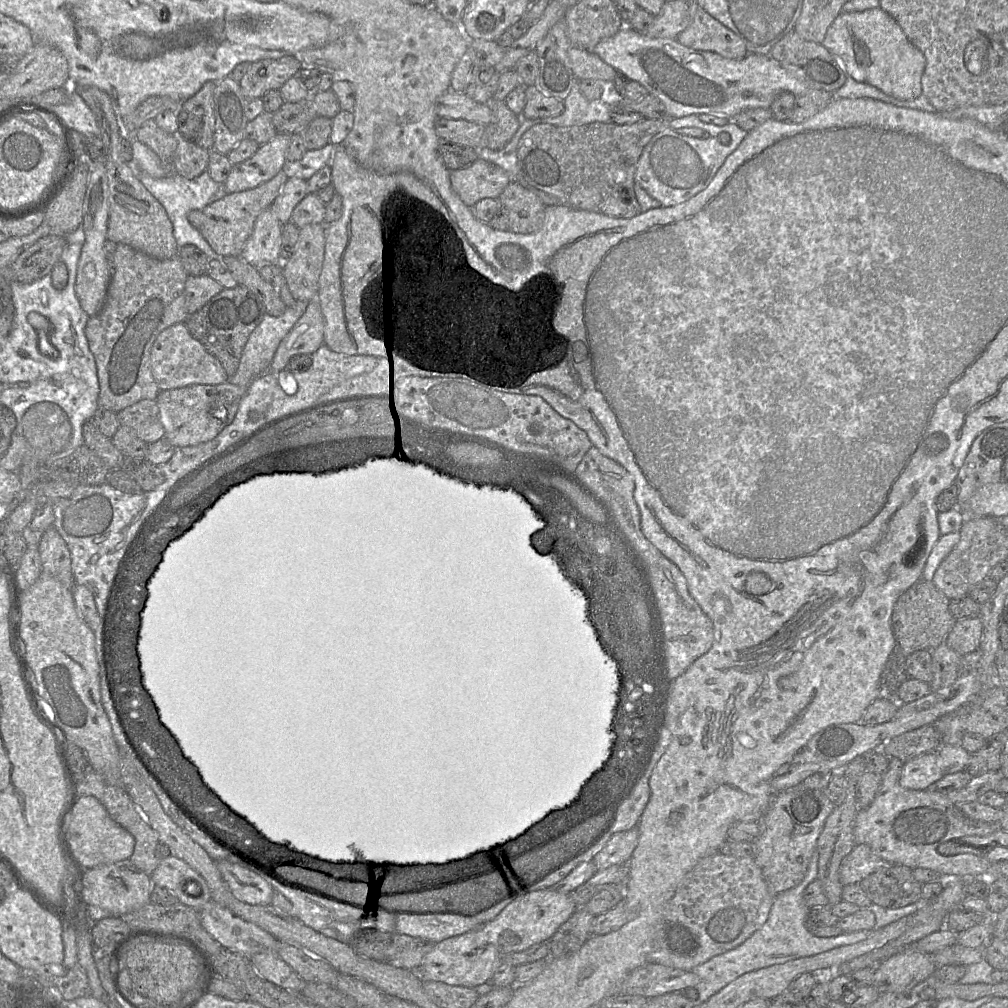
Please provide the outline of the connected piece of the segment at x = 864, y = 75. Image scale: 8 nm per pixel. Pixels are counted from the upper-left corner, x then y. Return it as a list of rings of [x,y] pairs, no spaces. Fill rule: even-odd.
[[[881,8],[842,12],[828,28],[822,45],[843,65],[848,76],[898,99],[922,94],[924,54],[908,39],[898,22]]]

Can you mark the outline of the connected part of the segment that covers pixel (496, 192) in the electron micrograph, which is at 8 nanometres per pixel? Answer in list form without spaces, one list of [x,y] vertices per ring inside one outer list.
[[[481,158],[465,168],[450,172],[453,190],[470,208],[483,199],[499,199],[511,181],[502,168]]]

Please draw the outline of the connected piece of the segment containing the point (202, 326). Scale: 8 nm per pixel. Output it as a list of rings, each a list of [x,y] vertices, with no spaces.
[[[237,285],[224,288],[199,311],[190,315],[185,325],[191,335],[220,362],[225,373],[232,376],[250,334],[260,324],[264,314],[262,301],[247,288]]]

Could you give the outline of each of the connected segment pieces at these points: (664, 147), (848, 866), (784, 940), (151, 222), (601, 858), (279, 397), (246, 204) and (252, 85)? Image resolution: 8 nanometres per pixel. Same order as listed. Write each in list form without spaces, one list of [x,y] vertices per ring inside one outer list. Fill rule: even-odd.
[[[696,114],[672,118],[669,121],[669,128],[656,134],[644,147],[635,172],[635,184],[639,184],[664,207],[685,202],[709,185],[725,159],[747,134],[748,132],[734,121],[717,126],[702,122]],[[683,127],[700,128],[710,136],[694,138],[674,130]]]
[[[856,844],[842,860],[839,870],[842,885],[859,883],[868,875],[893,864],[876,855],[866,844]]]
[[[815,851],[811,856],[802,881],[795,887],[775,895],[769,917],[760,929],[736,948],[714,956],[693,969],[700,978],[699,983],[695,986],[698,991],[698,998],[694,1001],[694,1006],[706,1002],[727,984],[747,972],[775,964],[783,964],[801,957],[813,956],[840,946],[854,944],[868,936],[869,931],[857,931],[843,933],[835,937],[817,937],[808,931],[806,920],[809,908],[804,902],[803,894],[806,887],[817,878],[818,854]]]
[[[106,160],[109,184],[109,221],[107,240],[127,244],[144,254],[168,260],[177,256],[173,224],[163,205],[145,188],[133,165],[121,160]]]
[[[637,828],[614,835],[593,859],[598,870],[629,862],[637,847],[638,838]]]
[[[322,345],[311,355],[312,355],[311,364],[305,370],[289,370],[285,367],[279,372],[272,372],[272,373],[279,374],[278,386],[275,390],[272,403],[268,408],[266,414],[266,422],[290,415],[289,412],[296,413],[320,405],[319,399],[321,398],[322,395],[327,393],[334,386],[354,376],[371,371],[378,364],[378,360],[380,360],[379,358],[370,355],[348,355],[348,354],[338,353],[329,349],[326,345]]]
[[[281,170],[272,179],[256,188],[227,194],[207,205],[202,210],[204,226],[200,233],[213,251],[221,257],[239,256],[253,231],[256,219],[264,210],[271,207],[288,179]]]
[[[294,56],[251,62],[249,70],[239,82],[242,94],[247,100],[262,98],[271,90],[279,90],[288,79],[297,76],[301,68],[300,61]]]

